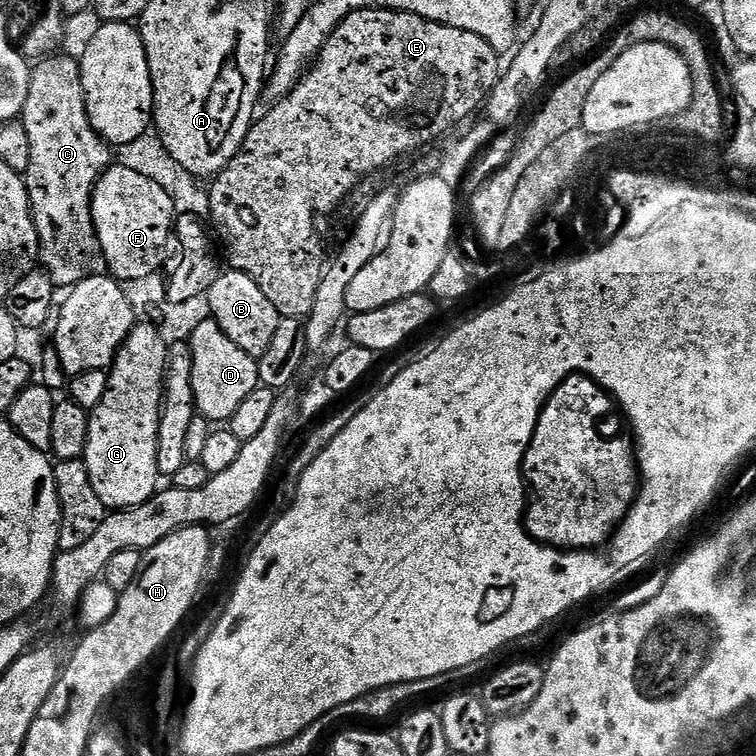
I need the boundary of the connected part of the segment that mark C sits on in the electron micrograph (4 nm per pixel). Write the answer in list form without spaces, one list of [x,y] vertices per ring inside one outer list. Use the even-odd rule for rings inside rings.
[[[53,54],[44,59],[35,61],[34,67],[31,69],[32,77],[30,78],[30,90],[26,94],[26,106],[24,107],[24,115],[22,121],[26,132],[30,138],[30,162],[26,173],[26,183],[28,186],[28,197],[30,198],[30,206],[32,207],[32,220],[36,224],[38,230],[38,238],[40,239],[39,263],[42,265],[43,271],[51,278],[53,285],[57,289],[71,290],[75,284],[82,282],[93,271],[92,263],[97,263],[100,243],[96,237],[94,230],[94,222],[92,221],[92,187],[98,182],[100,175],[107,168],[111,168],[114,163],[112,157],[113,149],[99,134],[94,130],[94,126],[90,126],[90,118],[86,114],[86,102],[82,94],[82,70],[80,69],[80,61],[74,57],[65,54]]]

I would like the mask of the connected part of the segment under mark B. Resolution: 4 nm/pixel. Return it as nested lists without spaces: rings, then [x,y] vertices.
[[[221,271],[214,286],[208,290],[207,298],[212,311],[211,319],[224,331],[226,338],[234,342],[234,346],[242,346],[246,354],[257,358],[266,354],[270,341],[274,339],[274,330],[278,330],[282,318],[278,310],[274,310],[274,302],[270,302],[270,298],[258,290],[258,282],[254,282],[254,278],[241,272]]]

